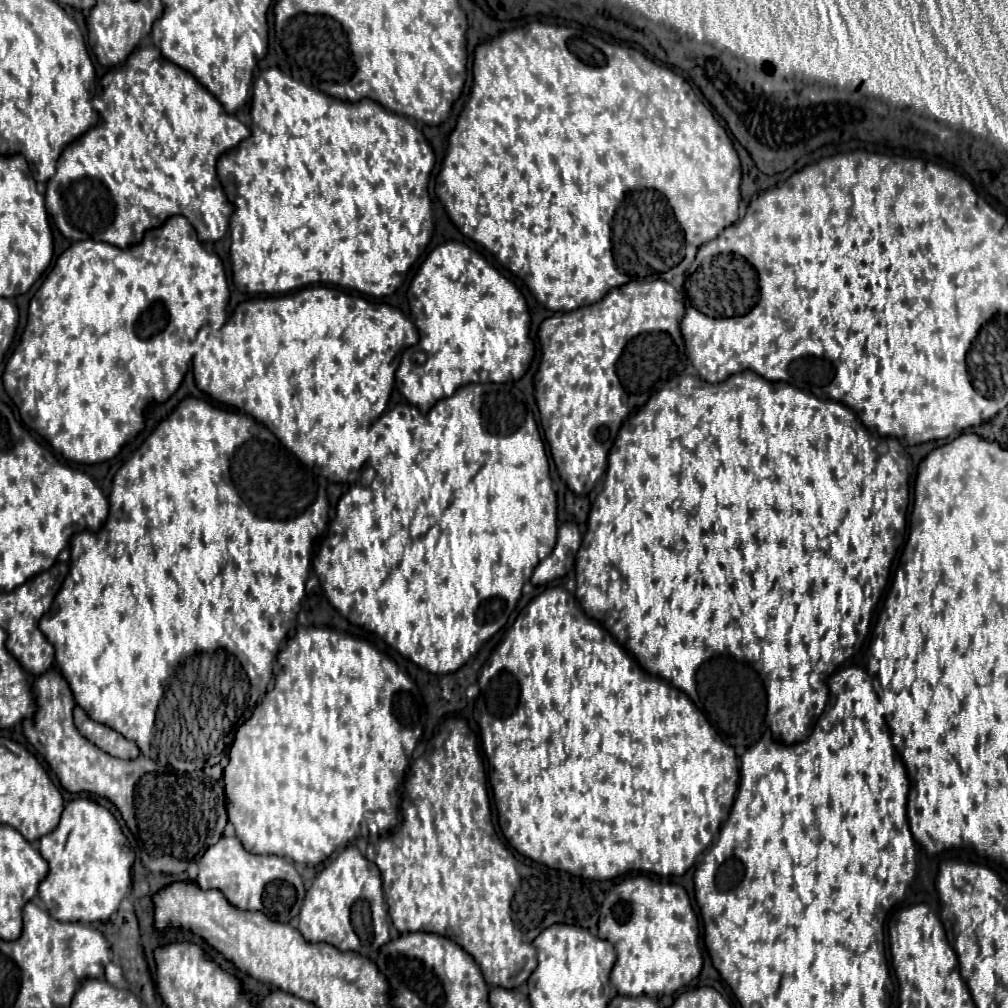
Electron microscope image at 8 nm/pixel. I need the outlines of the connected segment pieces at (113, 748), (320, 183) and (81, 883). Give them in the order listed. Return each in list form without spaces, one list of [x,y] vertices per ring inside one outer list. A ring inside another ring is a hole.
[[[80,707],[74,709],[74,723],[76,723],[78,731],[88,741],[92,741],[98,749],[102,749],[104,753],[108,753],[112,757],[136,759],[140,755],[140,749],[138,749],[138,745],[134,741],[128,741],[120,733],[116,733],[114,729],[92,721]]]
[[[266,69],[260,71],[252,85],[252,135],[242,141],[236,149],[226,153],[218,159],[218,177],[234,179],[234,187],[238,191],[238,197],[234,201],[234,213],[230,217],[230,257],[232,257],[232,279],[238,289],[244,293],[290,293],[294,289],[302,289],[308,285],[336,285],[344,289],[354,289],[368,297],[388,297],[392,295],[406,279],[412,265],[420,259],[420,255],[426,251],[434,221],[432,221],[432,201],[428,195],[428,179],[434,169],[434,151],[428,145],[426,137],[408,123],[406,117],[396,115],[392,111],[386,111],[382,105],[374,103],[372,99],[362,99],[358,103],[344,103],[334,97],[328,97],[316,89],[306,87],[300,81],[294,81],[292,77],[286,77],[280,69]]]
[[[74,799],[66,805],[60,825],[50,835],[44,835],[40,839],[40,855],[48,861],[50,873],[40,883],[38,897],[48,907],[48,913],[58,921],[82,921],[82,923],[108,921],[110,915],[118,911],[120,901],[130,891],[132,885],[130,869],[134,853],[126,847],[126,837],[114,815],[90,799]]]

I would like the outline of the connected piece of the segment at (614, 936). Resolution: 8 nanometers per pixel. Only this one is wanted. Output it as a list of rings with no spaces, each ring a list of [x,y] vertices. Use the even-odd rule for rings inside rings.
[[[646,875],[626,877],[606,895],[606,901],[600,911],[598,937],[610,941],[616,949],[618,959],[612,967],[610,983],[616,987],[620,995],[626,997],[640,997],[640,993],[648,997],[674,995],[702,971],[702,951],[698,945],[698,919],[692,911],[688,893],[680,885],[658,883]]]

